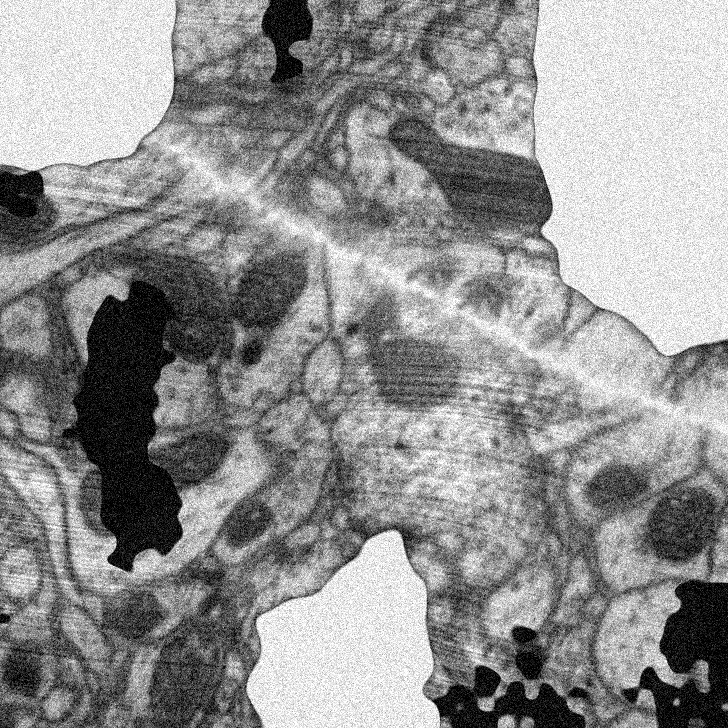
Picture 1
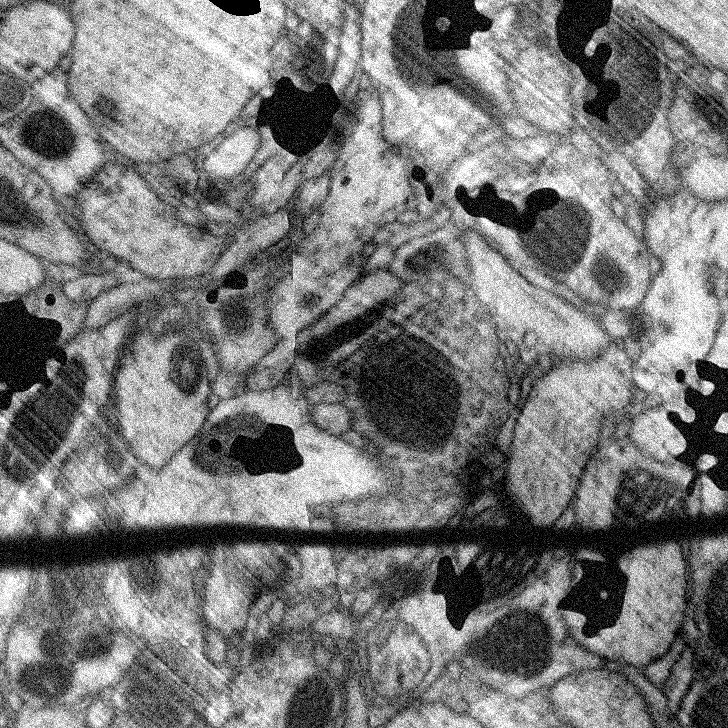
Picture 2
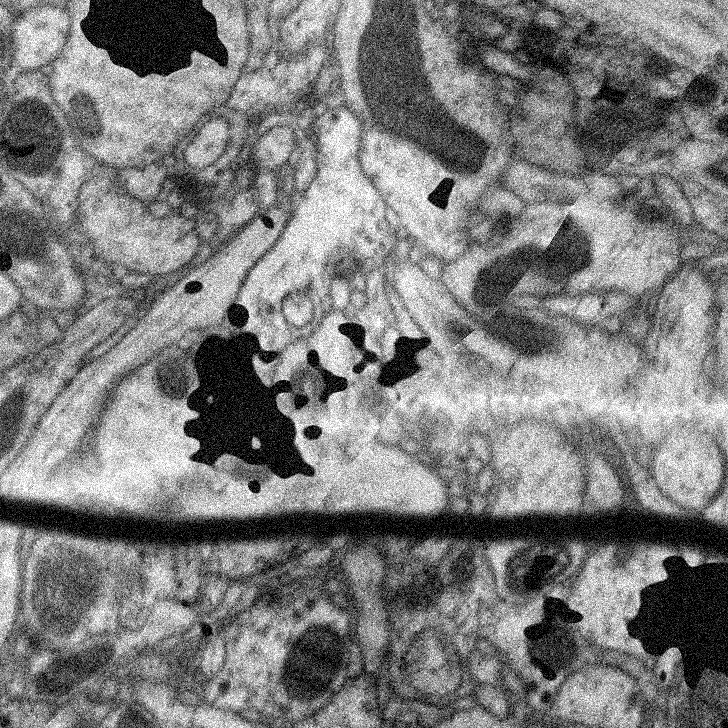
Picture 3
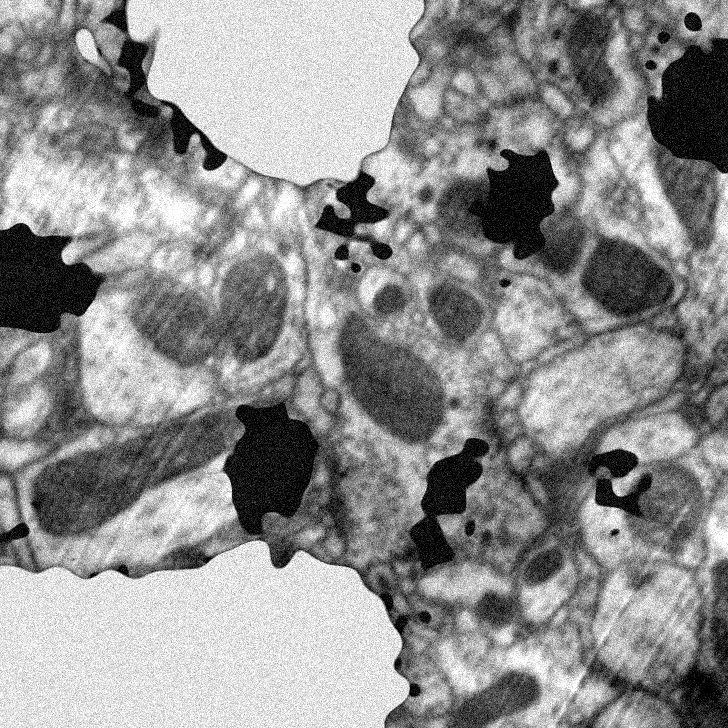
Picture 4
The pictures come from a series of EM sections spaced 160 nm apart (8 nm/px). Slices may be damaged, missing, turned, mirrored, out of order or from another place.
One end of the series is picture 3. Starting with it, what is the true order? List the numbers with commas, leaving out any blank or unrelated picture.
3, 2, 4, 1

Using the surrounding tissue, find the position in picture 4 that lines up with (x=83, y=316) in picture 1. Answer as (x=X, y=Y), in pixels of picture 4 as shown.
(x=76, y=330)

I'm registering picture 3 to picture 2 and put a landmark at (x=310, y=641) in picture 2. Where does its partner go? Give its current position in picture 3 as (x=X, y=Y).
(x=325, y=602)

